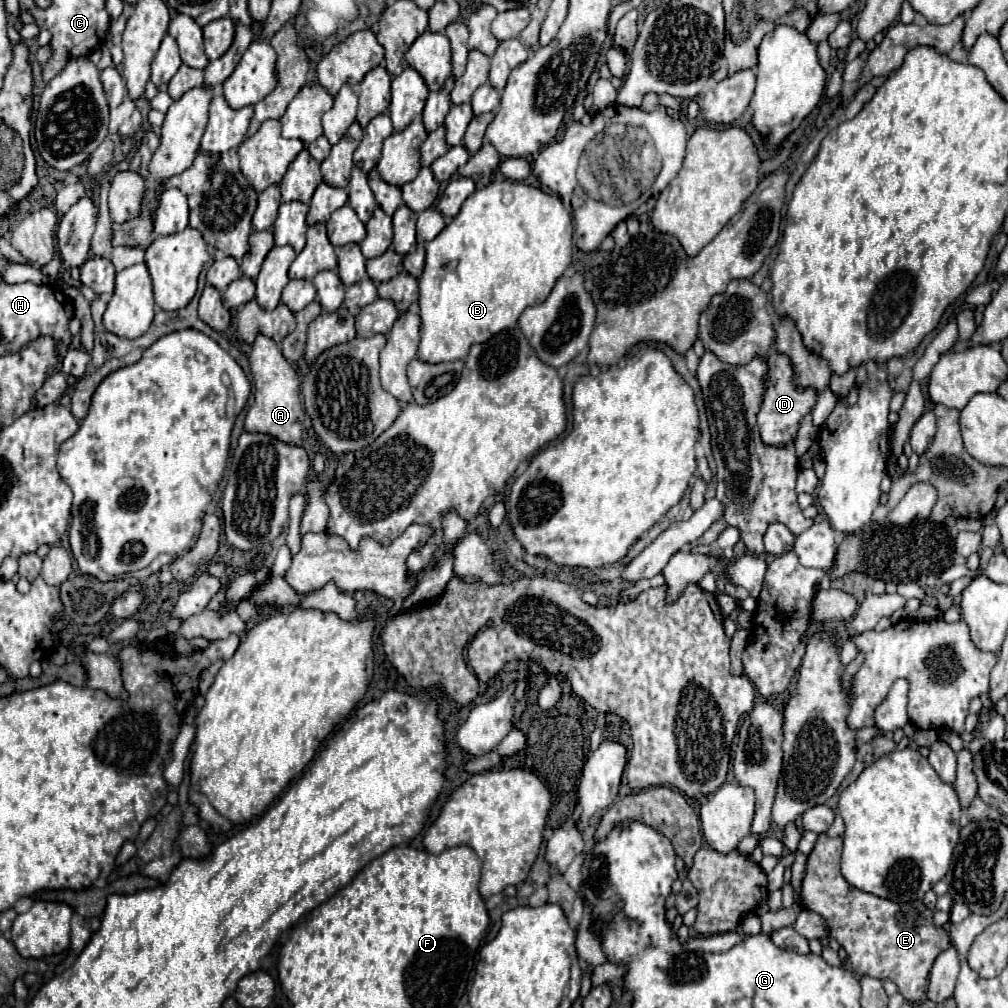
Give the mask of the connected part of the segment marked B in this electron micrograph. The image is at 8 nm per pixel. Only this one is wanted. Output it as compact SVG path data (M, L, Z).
M502 180L502 182L492 182L482 190L476 190L472 196L468 196L464 200L464 206L460 208L460 214L426 246L426 266L424 266L424 274L420 278L420 318L422 318L422 340L418 346L418 358L430 364L438 364L438 362L450 362L450 360L464 360L468 356L468 350L472 344L478 342L486 342L488 338L492 338L494 334L498 334L500 330L508 330L514 328L520 314L534 304L540 304L548 298L548 294L552 292L556 280L564 274L564 270L568 268L570 260L572 260L572 218L570 212L564 208L564 204L560 202L560 198L556 194L546 194L538 188L532 188L528 184L522 182L514 182L514 180Z

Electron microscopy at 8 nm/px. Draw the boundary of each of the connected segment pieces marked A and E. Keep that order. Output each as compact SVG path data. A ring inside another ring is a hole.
M258 336L256 342L252 344L252 354L250 354L250 370L256 386L256 400L254 406L246 414L244 428L246 432L260 432L278 438L280 442L288 442L292 446L302 444L302 422L304 422L304 408L300 402L300 380L296 370L286 362L282 356L280 348L272 338L268 336Z
M826 832L818 836L814 850L808 854L806 876L802 880L800 906L820 914L834 938L846 952L852 972L858 976L874 976L896 982L900 994L912 1004L924 998L928 974L936 956L950 946L948 932L936 926L932 910L922 900L898 904L850 886L840 874L842 838L830 838Z

